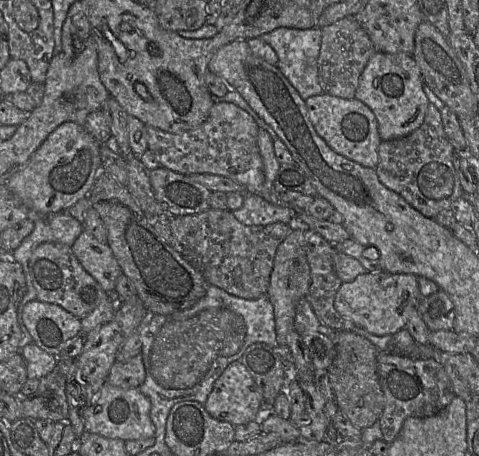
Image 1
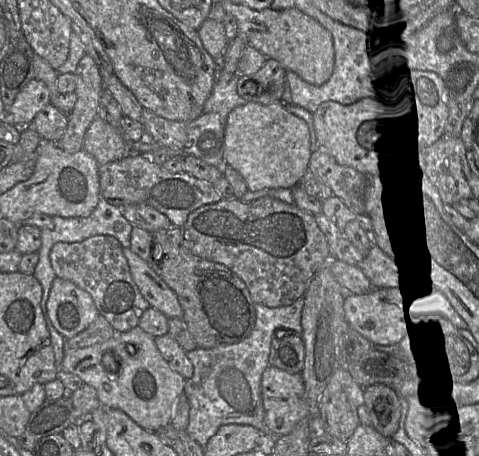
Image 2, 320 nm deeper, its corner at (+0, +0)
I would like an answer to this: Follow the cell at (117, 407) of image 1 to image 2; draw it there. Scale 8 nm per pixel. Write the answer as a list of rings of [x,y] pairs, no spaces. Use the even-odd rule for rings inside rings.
[[[138,326],[124,332],[115,331],[113,337],[104,343],[64,352],[60,368],[92,386],[102,407],[122,410],[140,427],[150,432],[170,423],[184,394],[186,382],[163,358],[156,346],[155,337]],[[106,353],[111,353],[117,363],[116,372],[110,372],[104,366],[102,359]]]

